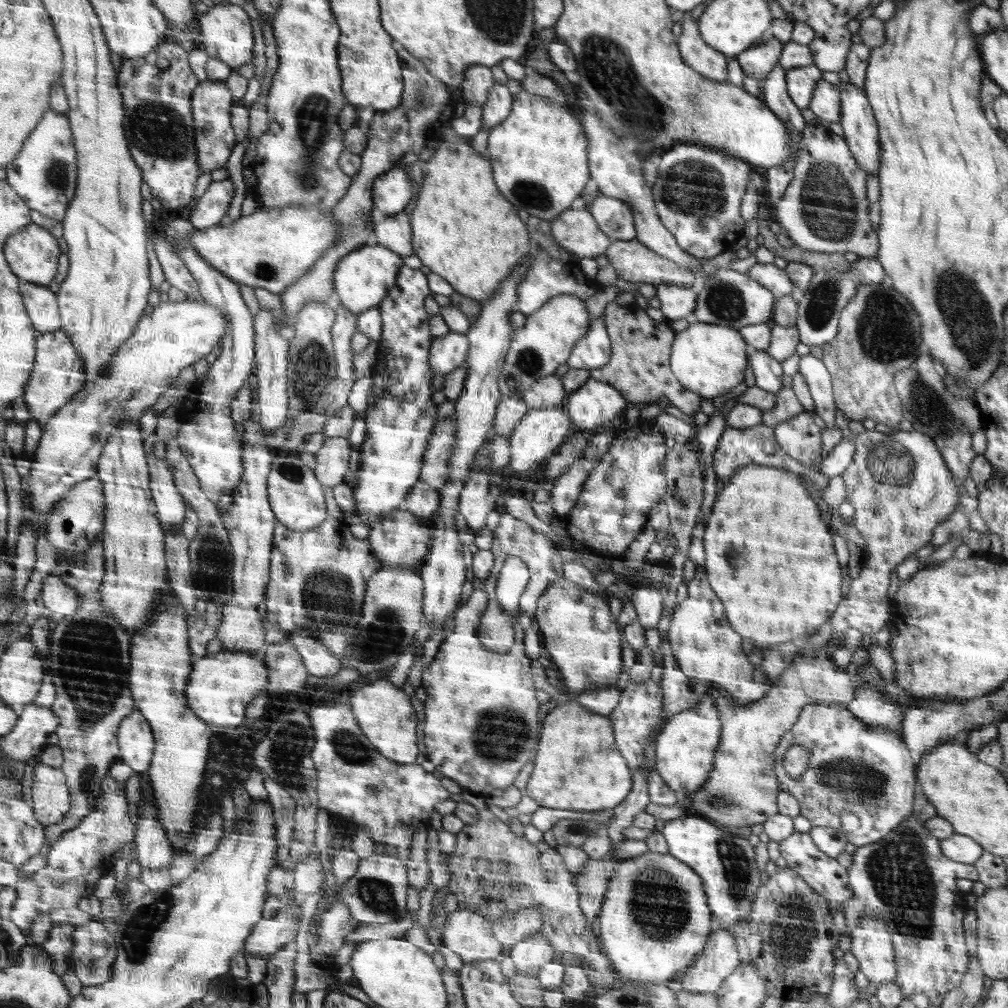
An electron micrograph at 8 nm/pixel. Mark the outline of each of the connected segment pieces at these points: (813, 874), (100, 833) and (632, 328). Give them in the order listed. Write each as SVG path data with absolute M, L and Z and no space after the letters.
M794 831L785 840L779 843L780 854L786 859L787 867L798 873L818 894L822 895L828 902L828 908L832 912L842 911L844 903L852 898L854 890L850 885L850 874L848 868L840 864L835 857L828 856L820 850L811 840L808 833L800 834Z
M108 775L104 780L104 794L99 798L99 807L87 816L78 828L66 832L52 845L52 850L47 856L48 863L44 868L32 878L24 879L18 884L20 896L13 906L11 918L24 930L28 938L27 946L40 945L32 933L40 915L60 908L77 907L82 898L94 895L98 882L108 872L115 871L118 852L129 843L136 842L136 825L130 818L130 804L125 788L126 786Z
M615 300L606 305L603 319L611 340L611 358L606 366L594 372L598 381L618 389L638 407L666 396L678 410L688 416L693 417L696 412L700 412L700 406L707 398L684 388L672 372L670 361L676 332L670 329L666 321L654 321L645 310L632 304L621 306Z

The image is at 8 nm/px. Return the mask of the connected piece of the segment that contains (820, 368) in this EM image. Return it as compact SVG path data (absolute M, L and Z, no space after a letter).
M811 353L800 358L797 372L800 372L808 384L811 397L815 404L815 410L826 423L826 429L834 428L836 418L835 400L833 398L833 386L831 374L827 367Z

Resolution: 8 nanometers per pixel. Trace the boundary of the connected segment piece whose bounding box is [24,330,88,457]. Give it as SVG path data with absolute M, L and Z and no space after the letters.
M65 330L43 333L38 342L35 371L32 371L31 384L28 386L24 400L31 412L31 419L27 424L27 439L25 457L33 457L42 443L44 425L56 416L56 413L71 403L79 392L85 388L88 378L87 362L76 348L75 341Z

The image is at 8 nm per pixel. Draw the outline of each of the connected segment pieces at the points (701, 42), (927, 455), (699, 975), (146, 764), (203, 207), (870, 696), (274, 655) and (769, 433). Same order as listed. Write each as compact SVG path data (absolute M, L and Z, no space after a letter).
M690 11L684 13L681 22L682 33L677 37L683 60L700 72L701 76L706 76L712 81L726 81L726 66L729 60L724 58L723 52L718 52L703 39L699 31L699 20L690 14Z
M875 429L858 433L855 438L852 462L841 477L855 509L852 524L868 548L860 576L852 578L848 596L829 621L832 643L851 629L875 636L888 624L893 605L887 596L892 569L934 539L936 528L950 518L960 496L953 473L935 440L927 434L901 429L885 434Z
M728 929L713 930L707 942L707 948L702 952L700 958L696 960L696 964L688 967L680 976L679 980L682 983L682 988L688 992L716 992L728 978L736 967L740 965L738 958L738 946L736 940L732 936L732 931Z
M139 709L122 723L120 746L123 760L136 772L151 770L157 744L155 729Z
M231 179L213 181L206 193L198 199L198 204L191 214L191 222L201 230L209 230L225 223L234 196L236 184Z
M860 688L858 695L851 703L846 704L846 708L864 724L882 726L894 731L900 731L902 728L903 710L897 704L885 699L876 688Z
M288 640L280 644L269 644L262 658L267 662L271 676L268 693L291 693L304 688L308 670L302 662L302 656Z
M758 424L755 427L739 429L726 427L718 448L712 456L712 469L716 473L716 488L720 491L723 486L730 482L732 476L739 470L740 467L747 467L748 465L762 465L773 466L781 469L787 469L796 474L804 474L804 465L800 461L794 460L791 456L779 447L779 443L775 437L775 428L767 426L766 424Z

